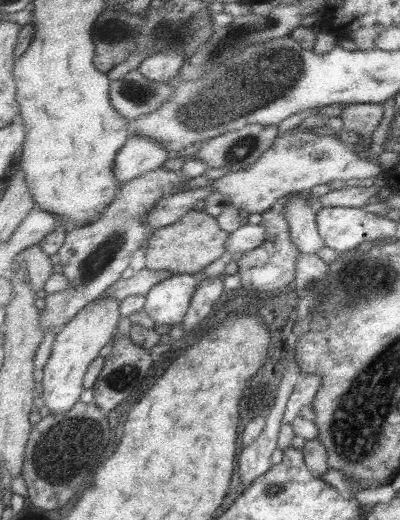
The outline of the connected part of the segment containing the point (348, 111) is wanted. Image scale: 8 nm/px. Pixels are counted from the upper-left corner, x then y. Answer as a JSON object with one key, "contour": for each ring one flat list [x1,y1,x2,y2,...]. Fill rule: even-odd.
{"contour":[[352,103,342,108,340,116,345,130,358,134,361,141,366,142,380,126,383,112,384,107,381,104]]}

